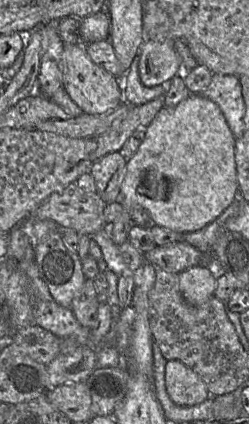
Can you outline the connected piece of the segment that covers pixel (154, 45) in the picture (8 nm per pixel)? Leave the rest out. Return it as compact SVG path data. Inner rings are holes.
M145 40L139 51L139 76L146 87L166 85L181 71L181 57L174 48L175 40L164 42Z

